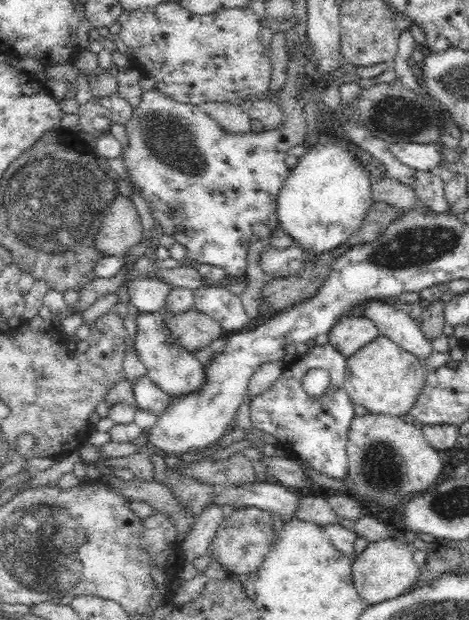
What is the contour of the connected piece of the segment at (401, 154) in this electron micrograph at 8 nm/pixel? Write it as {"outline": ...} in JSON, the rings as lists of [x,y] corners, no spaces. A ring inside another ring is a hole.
{"outline":[[[405,142],[387,144],[387,149],[393,153],[393,156],[413,170],[438,171],[439,162],[444,159],[440,143],[417,144],[417,142]]]}

